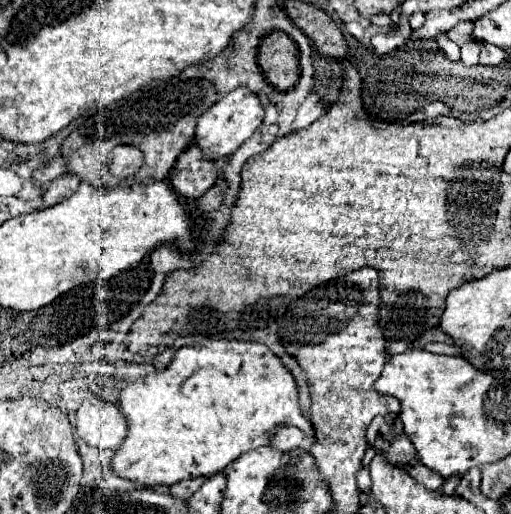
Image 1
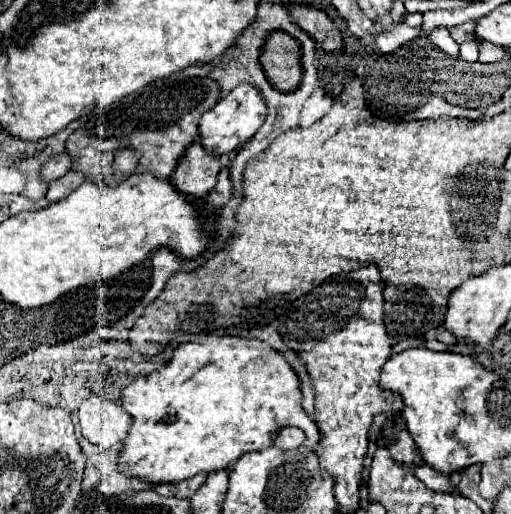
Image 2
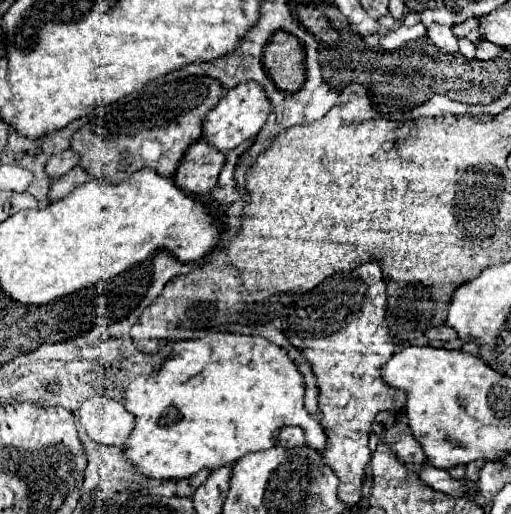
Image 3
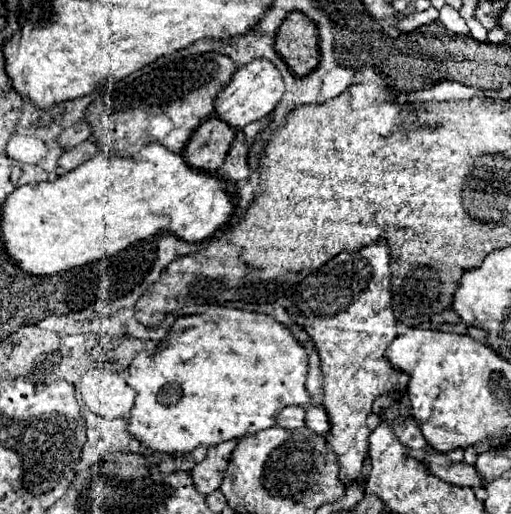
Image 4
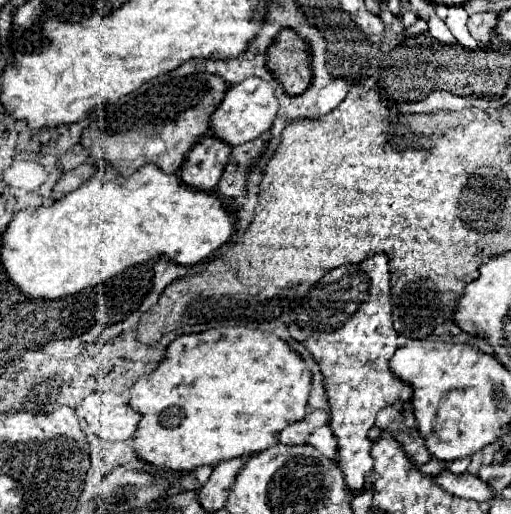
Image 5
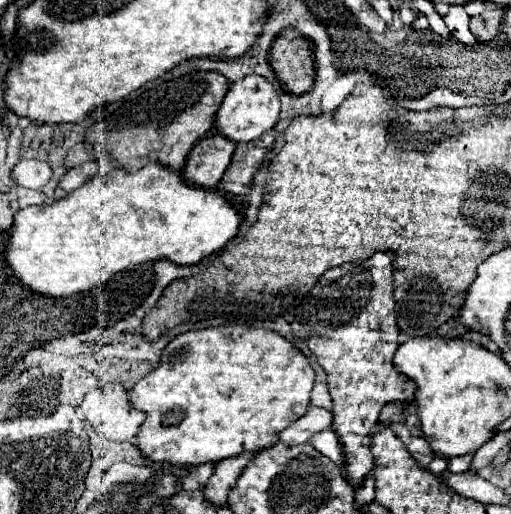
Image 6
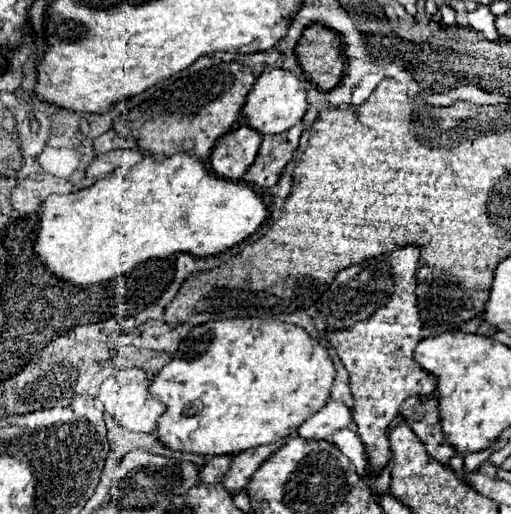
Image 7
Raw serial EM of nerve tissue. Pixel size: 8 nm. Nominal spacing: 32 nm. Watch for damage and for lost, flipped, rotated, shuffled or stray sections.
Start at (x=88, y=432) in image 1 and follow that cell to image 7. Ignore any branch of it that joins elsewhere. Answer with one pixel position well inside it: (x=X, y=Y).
(x=127, y=398)

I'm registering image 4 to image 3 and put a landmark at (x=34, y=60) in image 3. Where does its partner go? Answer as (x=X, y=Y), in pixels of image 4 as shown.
(x=45, y=33)

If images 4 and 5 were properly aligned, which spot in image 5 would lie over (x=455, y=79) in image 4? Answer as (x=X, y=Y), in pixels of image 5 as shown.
(x=445, y=92)

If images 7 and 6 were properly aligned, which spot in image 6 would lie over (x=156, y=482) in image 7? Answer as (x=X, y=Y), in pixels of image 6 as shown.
(x=141, y=490)

